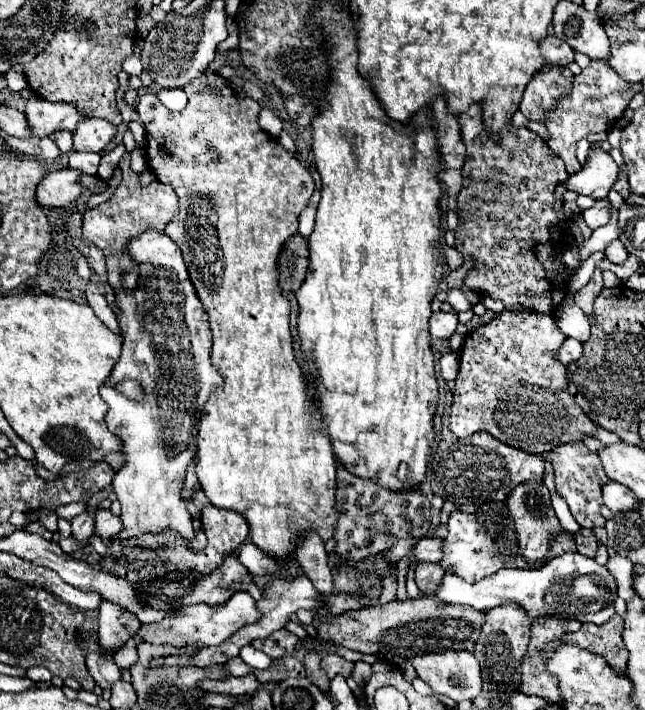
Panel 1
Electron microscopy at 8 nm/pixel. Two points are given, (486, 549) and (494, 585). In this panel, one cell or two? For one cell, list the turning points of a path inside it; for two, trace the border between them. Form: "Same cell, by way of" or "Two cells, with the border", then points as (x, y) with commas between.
Two cells, with the border (446, 574), (460, 576), (465, 582), (476, 584), (486, 577), (492, 576), (495, 572), (501, 571), (503, 568), (531, 569), (533, 566)

